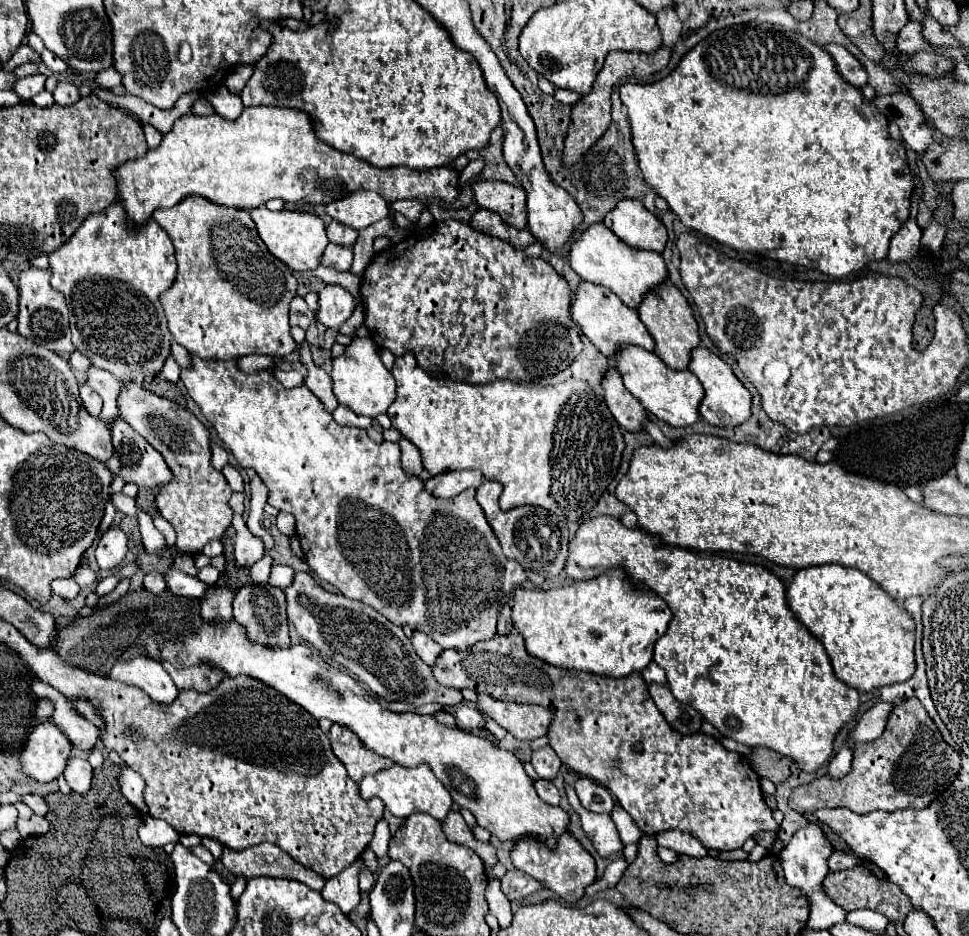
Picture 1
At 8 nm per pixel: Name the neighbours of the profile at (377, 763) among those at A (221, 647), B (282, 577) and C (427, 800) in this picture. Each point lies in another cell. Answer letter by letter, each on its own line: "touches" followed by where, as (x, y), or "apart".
A: touches (362, 744)
B: apart
C: touches (375, 773)

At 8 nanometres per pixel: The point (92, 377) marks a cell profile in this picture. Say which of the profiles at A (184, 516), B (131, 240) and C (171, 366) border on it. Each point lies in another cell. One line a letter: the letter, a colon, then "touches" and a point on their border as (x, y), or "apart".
A: touches (116, 399)
B: touches (106, 370)
C: apart

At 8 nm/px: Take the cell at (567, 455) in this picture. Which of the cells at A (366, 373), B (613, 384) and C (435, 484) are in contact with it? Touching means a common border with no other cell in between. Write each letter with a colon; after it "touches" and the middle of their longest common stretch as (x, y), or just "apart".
A: touches (395, 390)
B: touches (608, 409)
C: touches (461, 469)

